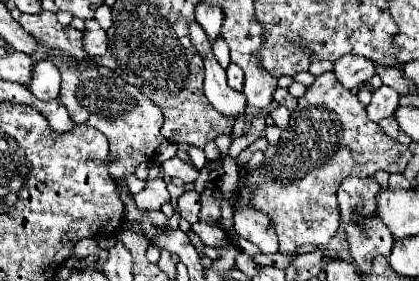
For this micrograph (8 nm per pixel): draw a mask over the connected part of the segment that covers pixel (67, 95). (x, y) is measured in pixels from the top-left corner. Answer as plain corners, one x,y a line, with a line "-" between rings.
48,57
58,65
62,73
62,91
60,101
66,105
70,117
76,125
88,125
106,135
110,143
110,177
124,179
134,173
142,161
150,161
156,155
156,149
164,141
160,135
162,113
160,109
146,99
136,87
128,85
124,79
108,71
106,67
96,69
70,69
62,57

